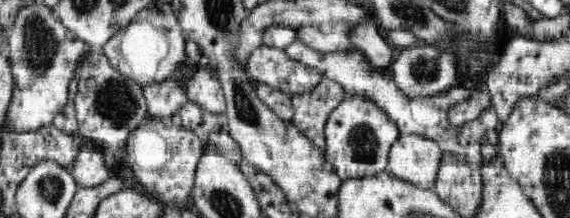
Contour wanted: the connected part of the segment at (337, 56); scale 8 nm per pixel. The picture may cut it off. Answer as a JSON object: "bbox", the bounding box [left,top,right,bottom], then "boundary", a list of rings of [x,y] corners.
{"bbox":[286,39,499,171],"boundary":[[[297,39],[293,44],[286,46],[287,53],[291,58],[305,63],[307,66],[315,67],[320,74],[327,79],[333,79],[341,83],[348,96],[363,96],[365,99],[374,102],[384,114],[386,114],[398,126],[400,133],[418,134],[426,136],[429,140],[436,142],[443,151],[451,151],[457,155],[463,155],[469,166],[479,171],[481,166],[481,146],[487,142],[487,132],[499,129],[497,112],[493,109],[485,110],[479,118],[471,122],[452,126],[448,121],[449,106],[465,100],[469,96],[469,89],[459,86],[445,91],[443,94],[434,97],[409,98],[393,81],[393,75],[387,74],[385,68],[373,66],[361,51],[317,51],[313,47],[307,47],[303,41]]]}

